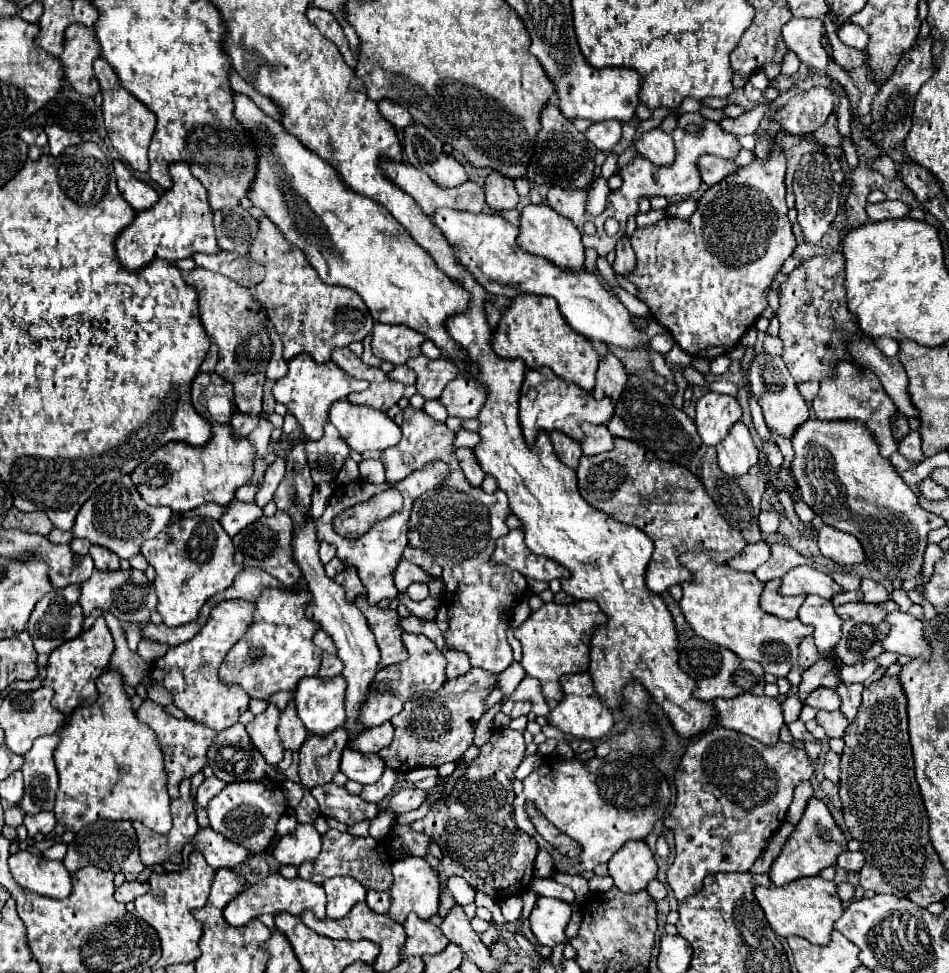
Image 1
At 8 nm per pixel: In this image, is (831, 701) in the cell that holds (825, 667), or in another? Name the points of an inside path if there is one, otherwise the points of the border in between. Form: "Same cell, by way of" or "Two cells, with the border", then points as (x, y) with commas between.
Two cells, with the border (804, 702), (804, 697), (808, 697), (810, 695), (810, 692), (813, 692), (814, 690), (816, 690), (816, 688), (828, 687), (836, 689)

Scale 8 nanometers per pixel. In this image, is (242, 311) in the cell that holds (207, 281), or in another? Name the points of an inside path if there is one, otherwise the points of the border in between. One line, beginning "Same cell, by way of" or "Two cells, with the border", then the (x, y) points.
Same cell, by way of (221, 288), (231, 299), (241, 299)

